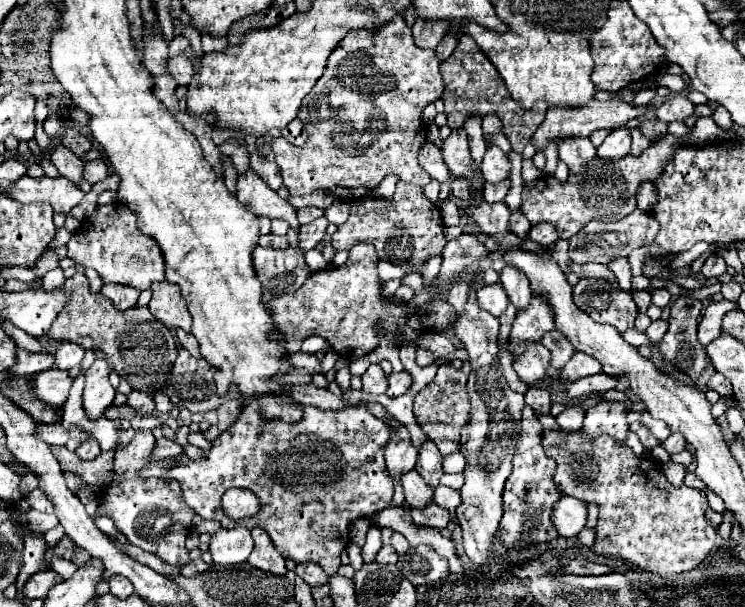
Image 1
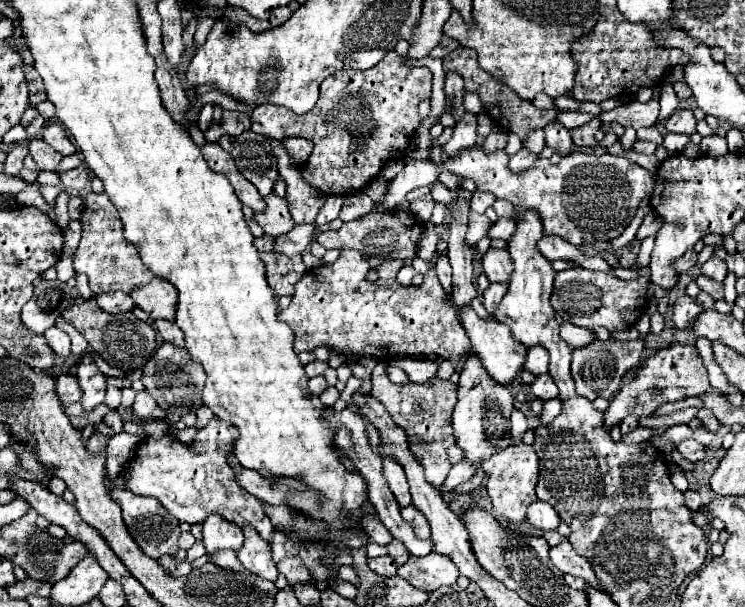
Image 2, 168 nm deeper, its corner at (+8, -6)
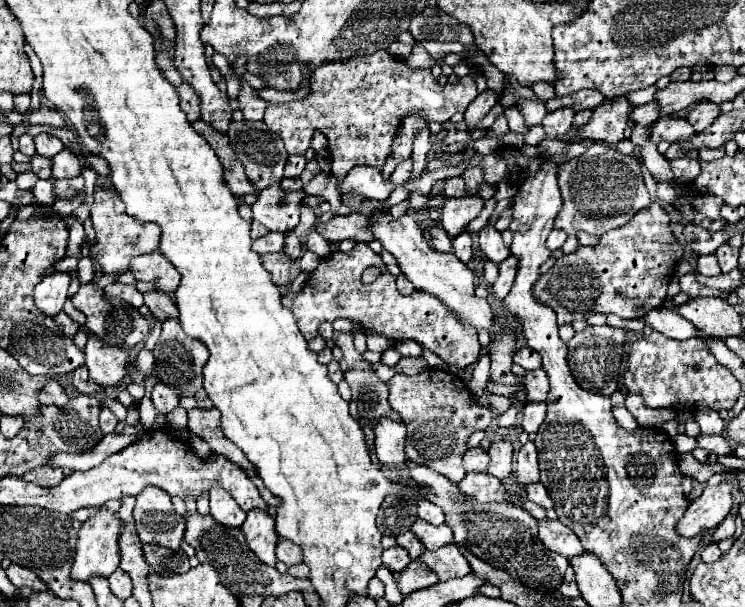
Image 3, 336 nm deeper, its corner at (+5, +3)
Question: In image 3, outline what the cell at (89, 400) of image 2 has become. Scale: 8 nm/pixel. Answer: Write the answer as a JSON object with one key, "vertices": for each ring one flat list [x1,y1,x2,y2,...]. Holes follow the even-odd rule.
{"vertices":[[89,337,85,347,85,365,89,367,89,379,93,379,93,383,103,389,115,387,127,373,127,353]]}

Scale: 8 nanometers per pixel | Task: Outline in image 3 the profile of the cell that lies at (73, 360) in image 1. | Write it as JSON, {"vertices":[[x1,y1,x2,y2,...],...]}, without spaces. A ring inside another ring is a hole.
{"vertices":[[61,311,61,313,57,313,57,315,53,317,53,321,57,323,57,327,61,327,61,333,63,333,65,337,73,337,73,335,79,331,77,323,75,323,69,315,65,315,63,311]]}

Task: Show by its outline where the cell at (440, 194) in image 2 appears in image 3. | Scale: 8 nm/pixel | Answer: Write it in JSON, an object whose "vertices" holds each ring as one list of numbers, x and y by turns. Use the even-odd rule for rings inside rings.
{"vertices":[[465,197,465,199,445,199,441,211,441,223,449,237,459,235,469,221,473,221,481,209,485,207,485,199,481,197]]}

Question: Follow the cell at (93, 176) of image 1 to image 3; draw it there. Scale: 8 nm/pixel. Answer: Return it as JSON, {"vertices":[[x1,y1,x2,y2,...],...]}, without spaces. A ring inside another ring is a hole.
{"vertices":[[63,149,53,157,53,179,71,179,81,175,81,163,75,153]]}

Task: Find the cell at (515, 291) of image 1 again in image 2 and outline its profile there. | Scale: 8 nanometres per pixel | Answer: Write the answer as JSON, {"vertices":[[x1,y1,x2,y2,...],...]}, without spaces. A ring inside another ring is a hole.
{"vertices":[[490,248,482,256,482,266,490,282,510,282,510,254,506,250]]}

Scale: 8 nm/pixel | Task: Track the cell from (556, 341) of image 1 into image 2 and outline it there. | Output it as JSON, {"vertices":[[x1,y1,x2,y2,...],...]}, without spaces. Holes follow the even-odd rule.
{"vertices":[[542,346,528,348,528,356,526,356,526,362,524,362,524,370,532,372,534,376,546,374,548,372,548,352]]}

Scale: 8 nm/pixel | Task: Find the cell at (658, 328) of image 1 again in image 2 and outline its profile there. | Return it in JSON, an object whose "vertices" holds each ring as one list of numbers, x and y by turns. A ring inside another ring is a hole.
{"vertices":[[594,340,592,344,588,344,584,348,572,350,572,378,576,382,578,396,588,398,590,402,596,400,596,398,612,400,612,396,620,388,620,382,622,382,624,374,640,364,642,352,644,352,644,340,634,340,634,342]]}

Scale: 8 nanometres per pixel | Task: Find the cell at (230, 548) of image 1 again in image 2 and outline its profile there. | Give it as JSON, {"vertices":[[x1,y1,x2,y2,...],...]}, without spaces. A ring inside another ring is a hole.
{"vertices":[[208,514,202,524,202,532,204,532,204,546,208,554,216,550,238,552,238,548,242,548,244,542,242,530,230,524,228,520,224,520,220,514]]}

